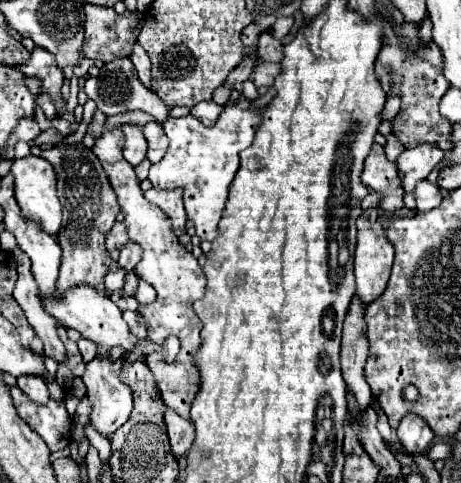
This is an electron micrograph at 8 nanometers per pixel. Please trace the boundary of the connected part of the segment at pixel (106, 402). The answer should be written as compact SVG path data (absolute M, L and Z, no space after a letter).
M98 347L100 349L100 355L90 361L86 365L86 371L82 375L82 381L88 389L88 399L90 399L90 405L92 405L92 411L90 411L90 425L104 437L110 437L120 425L124 425L130 417L130 411L132 411L132 391L128 391L128 385L120 383L120 379L114 375L112 367L114 363L110 361L108 357L108 351L104 351L104 347Z

